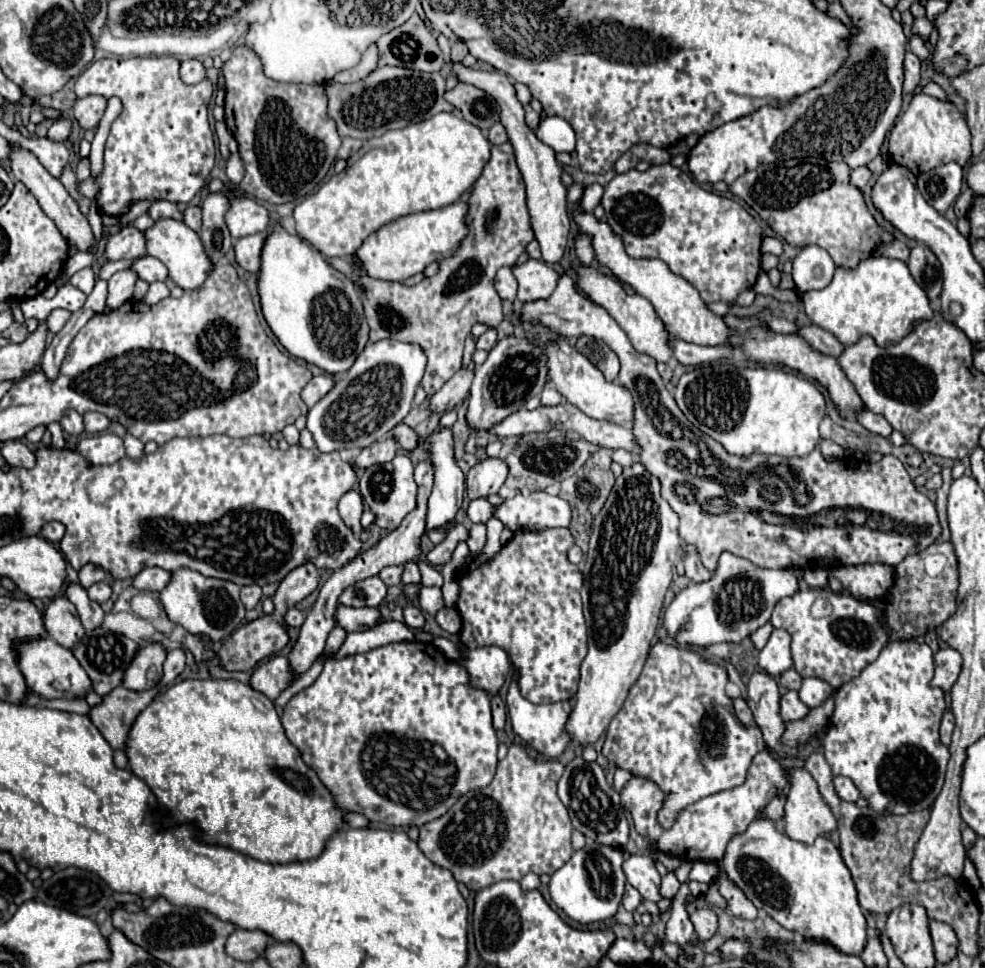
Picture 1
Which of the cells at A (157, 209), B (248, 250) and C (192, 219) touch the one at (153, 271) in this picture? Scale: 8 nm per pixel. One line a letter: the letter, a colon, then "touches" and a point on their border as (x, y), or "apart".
A: apart
B: apart
C: apart

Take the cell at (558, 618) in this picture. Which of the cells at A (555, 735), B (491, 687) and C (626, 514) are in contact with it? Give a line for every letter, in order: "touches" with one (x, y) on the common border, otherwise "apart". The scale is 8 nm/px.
A: touches (531, 702)
B: touches (497, 647)
C: touches (586, 632)

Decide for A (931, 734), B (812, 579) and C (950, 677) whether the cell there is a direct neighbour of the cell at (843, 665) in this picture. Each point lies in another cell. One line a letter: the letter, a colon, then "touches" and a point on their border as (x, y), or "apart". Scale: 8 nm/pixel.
A: touches (866, 665)
B: touches (811, 586)
C: apart

